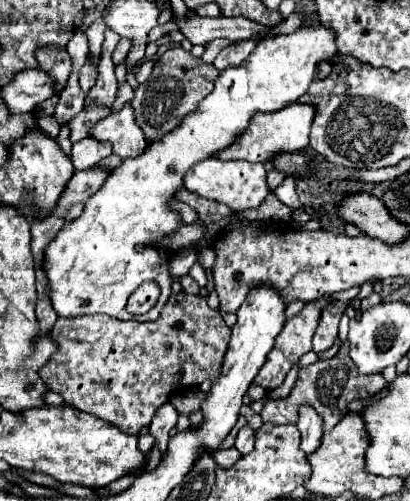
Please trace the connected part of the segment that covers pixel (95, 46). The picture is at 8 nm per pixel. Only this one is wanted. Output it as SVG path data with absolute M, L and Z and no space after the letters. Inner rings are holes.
M100 17L99 20L95 21L84 31L89 41L90 51L96 68L101 56L101 46L105 38L105 30L106 26L103 22L103 17Z

